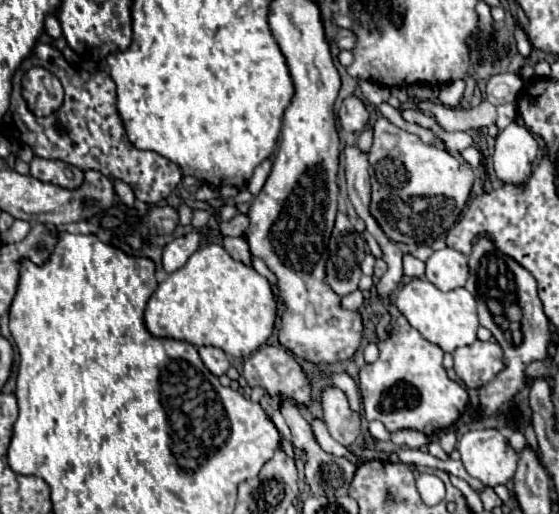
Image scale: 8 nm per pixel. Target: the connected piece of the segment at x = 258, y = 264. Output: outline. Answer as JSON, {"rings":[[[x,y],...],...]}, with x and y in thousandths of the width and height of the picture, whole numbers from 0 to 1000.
{"rings":[[[449,498],[451,519],[469,537],[476,539],[488,560],[496,553],[494,537],[476,519],[467,504]]]}

